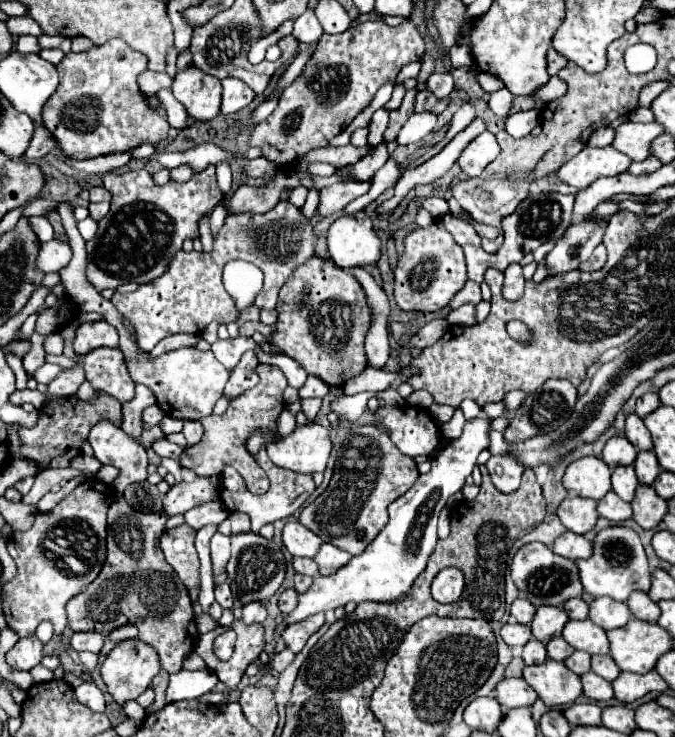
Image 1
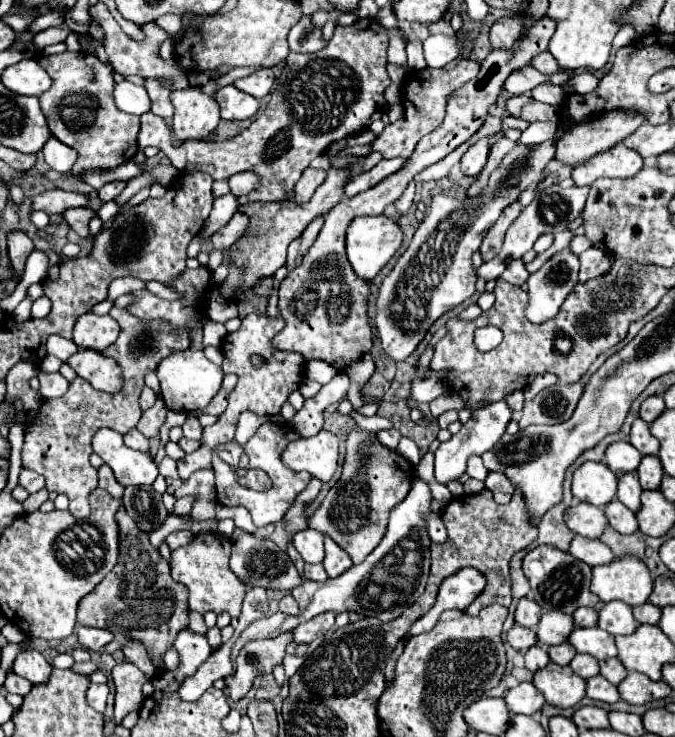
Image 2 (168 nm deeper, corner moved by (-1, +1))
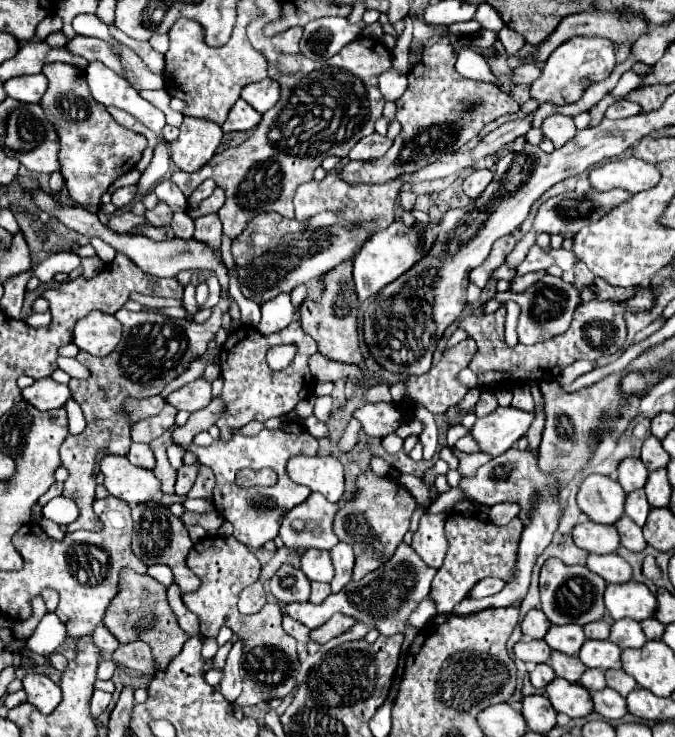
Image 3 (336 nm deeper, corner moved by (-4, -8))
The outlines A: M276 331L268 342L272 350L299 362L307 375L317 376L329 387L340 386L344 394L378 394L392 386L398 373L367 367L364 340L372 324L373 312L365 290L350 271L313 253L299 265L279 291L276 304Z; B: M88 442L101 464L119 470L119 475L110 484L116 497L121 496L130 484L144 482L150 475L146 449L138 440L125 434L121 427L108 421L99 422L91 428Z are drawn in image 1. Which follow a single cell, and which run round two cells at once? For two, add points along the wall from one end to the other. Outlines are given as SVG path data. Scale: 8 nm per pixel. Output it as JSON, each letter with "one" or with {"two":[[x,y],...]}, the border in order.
{"A":{"two":[[366,366],[360,373],[351,377],[341,386]]},"B":"one"}

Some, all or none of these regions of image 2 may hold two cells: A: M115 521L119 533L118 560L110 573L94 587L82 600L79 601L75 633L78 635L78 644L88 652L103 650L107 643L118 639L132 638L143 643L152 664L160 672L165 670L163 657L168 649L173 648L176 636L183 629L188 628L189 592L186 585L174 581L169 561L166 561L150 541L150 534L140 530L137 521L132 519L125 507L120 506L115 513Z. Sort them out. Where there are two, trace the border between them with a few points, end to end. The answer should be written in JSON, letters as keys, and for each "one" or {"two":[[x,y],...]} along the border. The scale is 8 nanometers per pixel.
{"A":{"two":[[77,624],[106,628],[116,637]]}}

